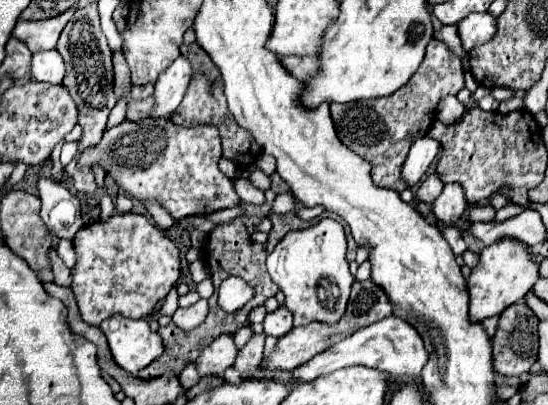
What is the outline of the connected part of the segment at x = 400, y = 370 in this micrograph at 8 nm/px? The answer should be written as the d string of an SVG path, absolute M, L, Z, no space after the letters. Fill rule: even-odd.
M392 314L392 316L386 316L386 320L378 320L370 326L354 332L346 340L334 344L332 348L328 348L326 352L318 354L314 360L310 360L310 364L296 368L292 372L292 378L302 380L302 382L310 382L322 374L334 372L344 366L354 366L354 364L384 370L384 372L388 372L392 376L400 376L400 378L418 378L426 360L428 360L428 352L424 348L420 334L416 332L416 328L410 326L406 320Z

